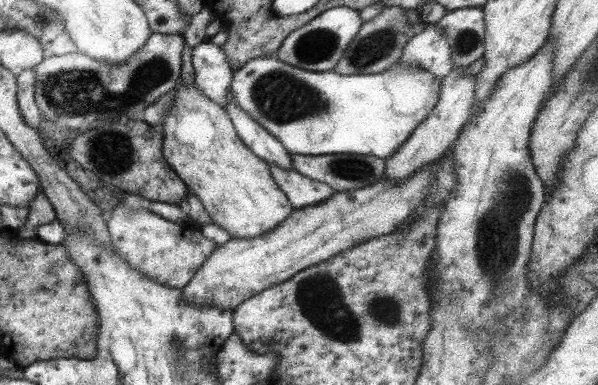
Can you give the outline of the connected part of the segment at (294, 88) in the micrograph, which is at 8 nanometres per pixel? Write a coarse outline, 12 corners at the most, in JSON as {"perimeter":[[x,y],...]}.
{"perimeter":[[255,57],[236,103],[290,155],[387,159],[441,79]]}

